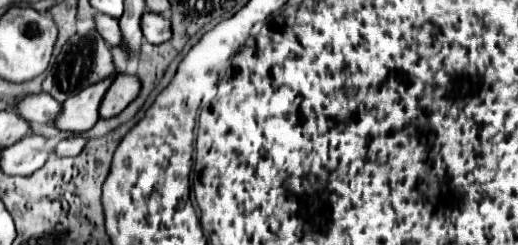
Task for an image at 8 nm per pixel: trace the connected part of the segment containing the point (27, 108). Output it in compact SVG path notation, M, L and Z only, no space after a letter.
M49 94L27 96L17 104L17 108L19 108L19 114L23 114L23 118L29 120L31 128L54 123L63 112L63 106Z

